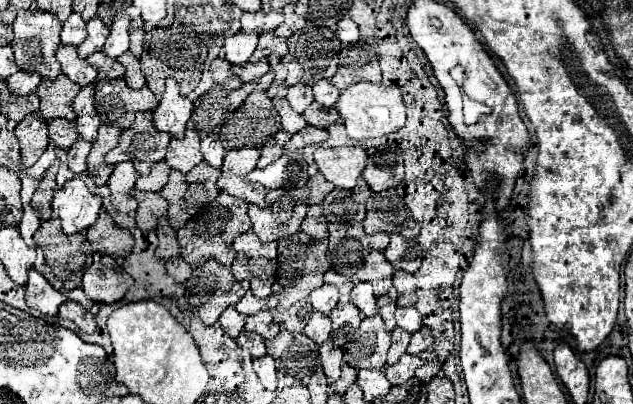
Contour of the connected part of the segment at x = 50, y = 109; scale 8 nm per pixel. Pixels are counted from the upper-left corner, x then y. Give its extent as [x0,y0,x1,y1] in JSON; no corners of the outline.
[37,73,81,119]

